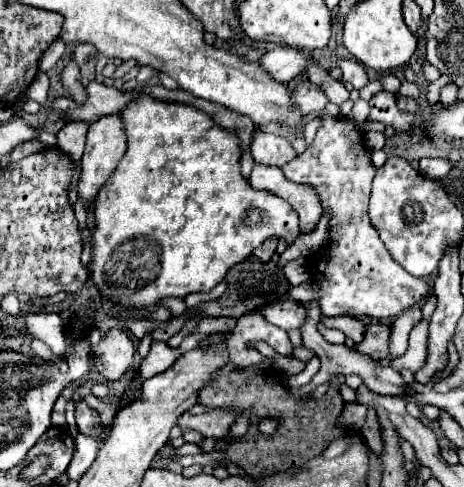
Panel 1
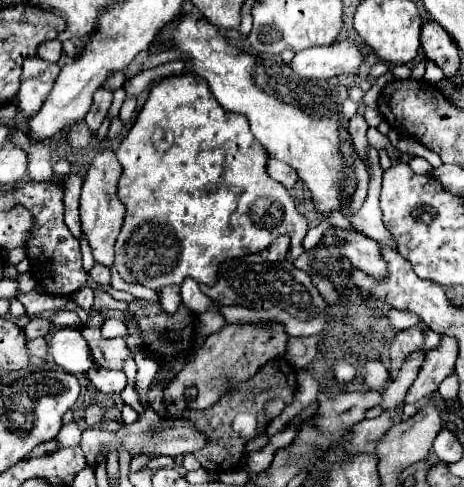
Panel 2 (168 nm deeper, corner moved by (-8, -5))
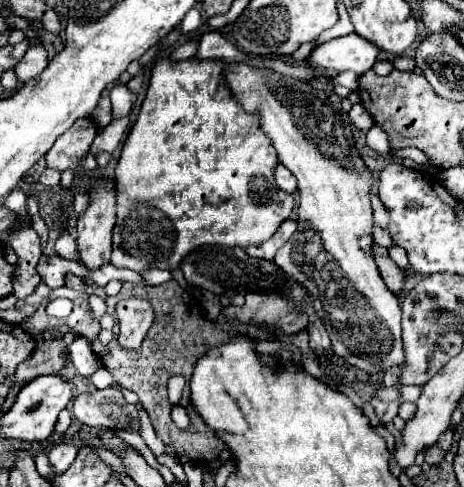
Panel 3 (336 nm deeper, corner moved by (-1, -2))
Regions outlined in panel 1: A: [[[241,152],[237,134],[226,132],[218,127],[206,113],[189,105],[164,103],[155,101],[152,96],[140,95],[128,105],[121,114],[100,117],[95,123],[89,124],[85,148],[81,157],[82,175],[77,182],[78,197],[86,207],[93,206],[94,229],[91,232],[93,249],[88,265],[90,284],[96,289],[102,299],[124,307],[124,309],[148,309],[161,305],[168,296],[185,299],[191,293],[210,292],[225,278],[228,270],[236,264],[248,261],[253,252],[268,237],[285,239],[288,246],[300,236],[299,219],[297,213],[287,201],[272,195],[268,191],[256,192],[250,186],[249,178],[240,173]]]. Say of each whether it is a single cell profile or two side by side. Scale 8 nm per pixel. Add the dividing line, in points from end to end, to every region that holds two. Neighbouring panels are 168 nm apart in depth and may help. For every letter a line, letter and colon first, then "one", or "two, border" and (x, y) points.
A: two, border (121, 114), (126, 148), (110, 175), (97, 190), (92, 204)

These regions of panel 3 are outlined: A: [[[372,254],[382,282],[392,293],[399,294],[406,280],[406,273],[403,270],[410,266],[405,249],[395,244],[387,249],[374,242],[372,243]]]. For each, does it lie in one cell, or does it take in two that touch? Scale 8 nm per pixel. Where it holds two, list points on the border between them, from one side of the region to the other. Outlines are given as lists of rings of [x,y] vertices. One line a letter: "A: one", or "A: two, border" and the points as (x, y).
A: two, border (388, 249), (388, 256), (402, 270)

